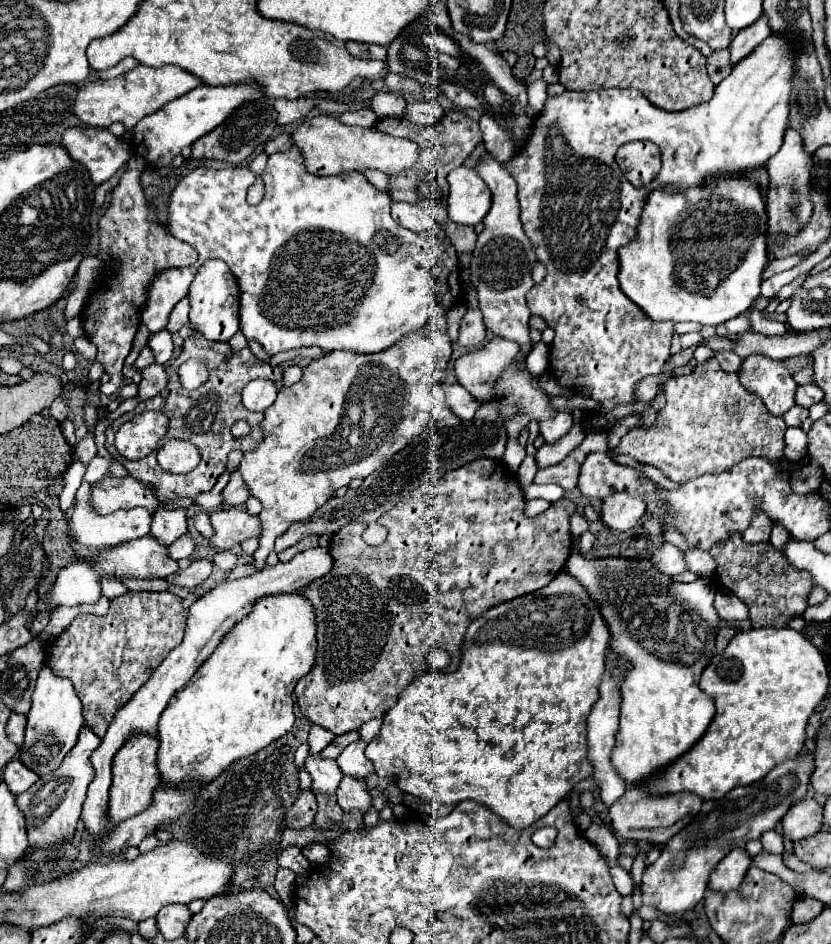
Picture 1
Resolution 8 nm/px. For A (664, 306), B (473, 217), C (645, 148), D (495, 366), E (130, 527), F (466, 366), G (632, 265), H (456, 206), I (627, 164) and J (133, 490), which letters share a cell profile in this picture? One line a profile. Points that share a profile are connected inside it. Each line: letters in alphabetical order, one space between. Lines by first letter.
A G
B H
C I
D F
E
J

